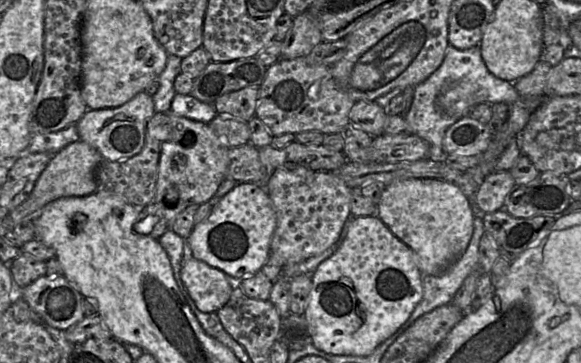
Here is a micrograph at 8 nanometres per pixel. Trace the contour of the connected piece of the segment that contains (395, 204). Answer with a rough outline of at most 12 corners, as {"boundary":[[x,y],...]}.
{"boundary":[[453,182],[387,185],[376,215],[412,251],[441,275],[474,231]]}

